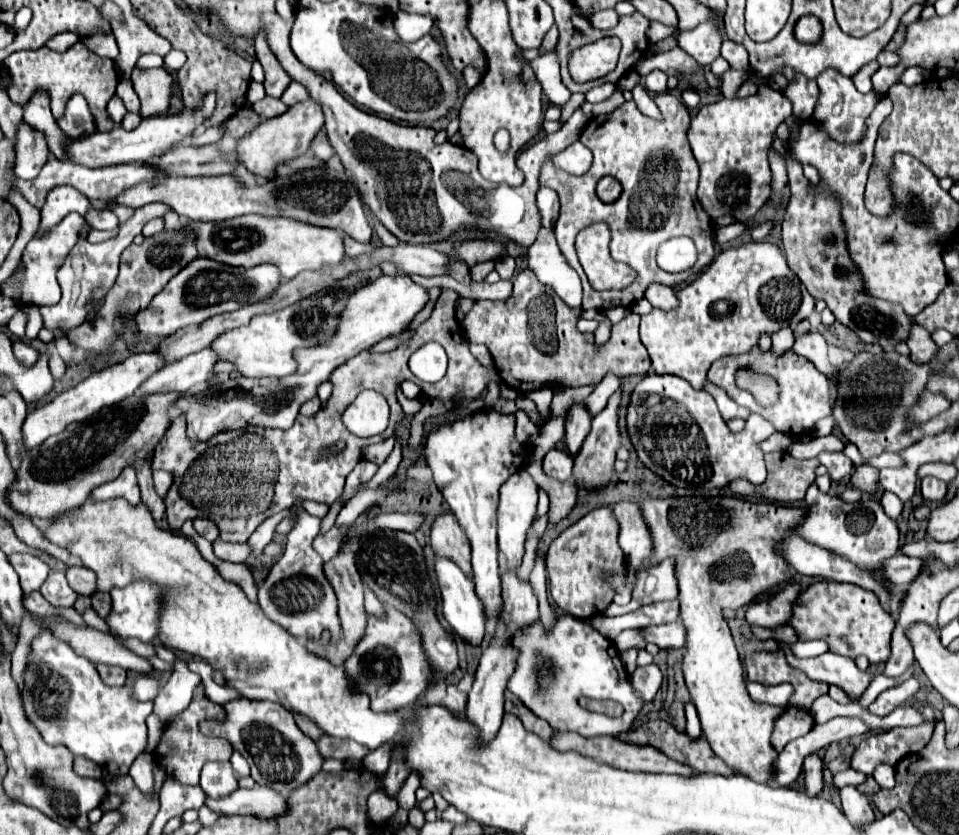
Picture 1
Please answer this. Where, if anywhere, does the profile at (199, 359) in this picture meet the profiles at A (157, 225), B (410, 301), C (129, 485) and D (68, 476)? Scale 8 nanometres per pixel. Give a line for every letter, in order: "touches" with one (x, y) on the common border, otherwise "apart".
A: apart
B: touches (194, 390)
C: apart
D: touches (159, 392)

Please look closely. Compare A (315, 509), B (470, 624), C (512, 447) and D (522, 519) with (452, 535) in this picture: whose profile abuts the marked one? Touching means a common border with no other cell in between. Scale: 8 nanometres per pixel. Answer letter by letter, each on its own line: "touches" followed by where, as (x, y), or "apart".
A: apart
B: touches (455, 565)
C: touches (467, 539)
D: apart

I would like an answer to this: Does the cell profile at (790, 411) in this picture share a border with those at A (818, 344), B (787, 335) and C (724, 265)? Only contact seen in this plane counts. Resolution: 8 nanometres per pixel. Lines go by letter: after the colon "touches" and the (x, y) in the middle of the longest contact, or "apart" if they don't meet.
A: touches (811, 363)
B: touches (780, 353)
C: touches (728, 355)

